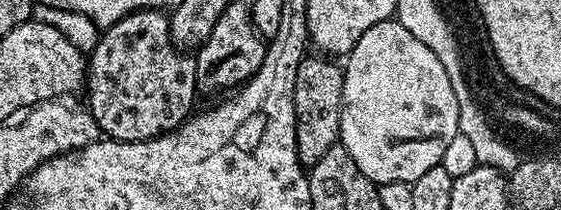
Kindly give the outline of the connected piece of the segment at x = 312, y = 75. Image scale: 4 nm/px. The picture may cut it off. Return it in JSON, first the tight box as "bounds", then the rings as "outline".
{"bounds":[294,56,344,168],"outline":[[[326,56],[303,57],[300,68],[296,68],[294,81],[294,111],[296,112],[296,152],[303,167],[309,168],[328,152],[328,148],[339,145],[340,120],[342,119],[342,93],[344,92],[344,70],[337,61]]]}

